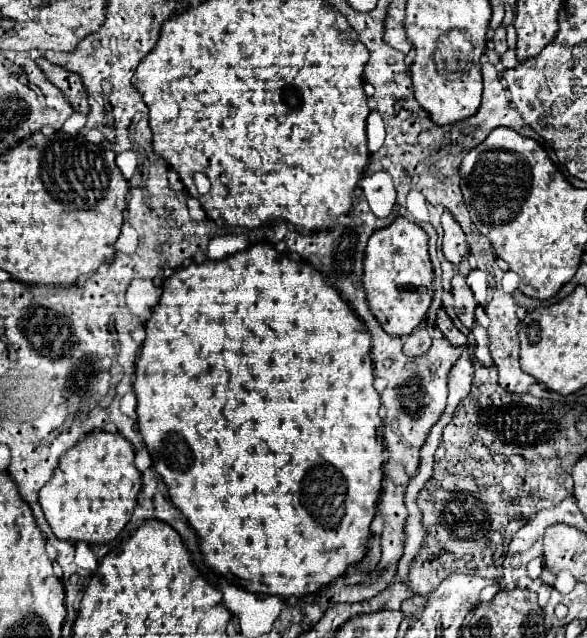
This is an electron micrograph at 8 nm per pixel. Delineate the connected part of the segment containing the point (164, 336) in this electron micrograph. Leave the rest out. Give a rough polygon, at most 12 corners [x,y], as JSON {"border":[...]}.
{"border":[[267,241],[163,281],[139,433],[205,563],[317,593],[383,477],[371,337]]}

